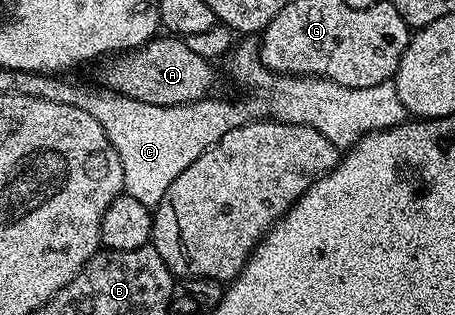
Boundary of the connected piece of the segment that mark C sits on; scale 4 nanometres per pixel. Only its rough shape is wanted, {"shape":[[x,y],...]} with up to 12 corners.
{"shape":[[254,44],[252,101],[159,107],[83,87],[81,111],[148,207],[221,135],[264,117],[340,151],[408,116],[391,81],[278,77]]}

